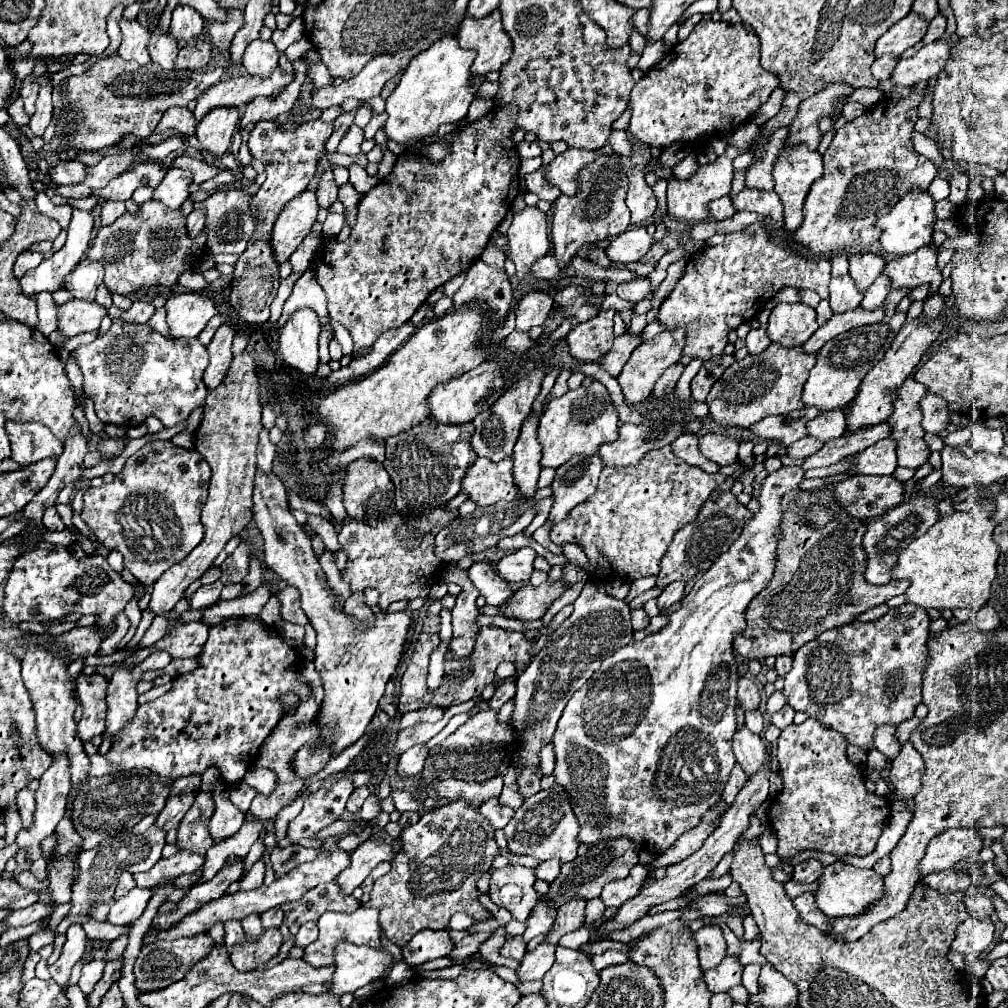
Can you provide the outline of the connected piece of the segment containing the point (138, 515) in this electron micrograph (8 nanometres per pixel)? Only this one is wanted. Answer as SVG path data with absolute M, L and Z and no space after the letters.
M152 440L126 460L124 470L114 478L114 482L102 484L100 488L88 488L84 492L82 520L94 532L98 542L124 556L124 566L142 586L152 586L170 566L184 560L202 542L204 526L200 522L200 512L204 498L208 496L210 476L208 462L204 462L196 450L178 448L170 440Z

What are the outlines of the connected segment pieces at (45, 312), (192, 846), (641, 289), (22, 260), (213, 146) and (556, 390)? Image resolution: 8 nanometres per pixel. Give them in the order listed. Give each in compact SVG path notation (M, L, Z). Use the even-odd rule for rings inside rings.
M40 292L32 296L38 306L38 318L40 324L36 326L44 336L50 336L50 332L56 328L56 302L50 298L48 292Z
M198 792L196 802L186 812L178 826L178 840L176 844L180 850L200 850L204 854L212 844L212 836L208 830L208 822L214 814L214 798L210 792Z
M632 278L630 282L618 284L616 294L628 302L640 302L650 290L650 280L648 278Z
M30 250L22 252L22 254L18 256L16 264L14 264L14 276L16 276L16 278L24 276L24 274L26 274L26 270L36 268L36 266L38 266L42 260L44 260L42 252L30 252Z
M218 106L200 120L196 138L202 144L202 148L208 150L212 156L222 156L232 142L236 124L238 124L238 108Z
M570 370L566 372L560 372L560 376L556 378L556 384L554 384L554 388L552 388L552 392L550 392L550 398L548 400L554 400L556 396L562 396L562 394L566 394L568 392L568 378L570 378Z

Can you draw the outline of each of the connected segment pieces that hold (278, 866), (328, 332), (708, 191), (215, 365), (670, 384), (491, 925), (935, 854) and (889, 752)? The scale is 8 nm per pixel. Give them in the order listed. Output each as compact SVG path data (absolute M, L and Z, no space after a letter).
M288 846L288 848L276 848L272 852L272 866L276 872L276 878L284 876L290 868L296 868L298 864L316 858L318 848L304 848L304 846Z
M322 326L322 330L320 330L320 360L322 360L322 362L330 362L328 347L332 338L334 338L332 328L330 328L330 326Z
M728 146L722 156L718 156L712 164L700 166L688 180L680 180L680 178L668 180L668 216L674 220L692 222L692 224L708 220L710 202L730 194L730 184L732 184L732 174L734 174L732 160L742 152L744 150L738 150L736 146Z
M222 324L218 328L218 332L214 334L212 342L208 344L208 352L210 352L210 364L206 368L204 374L204 382L208 386L208 390L214 390L216 386L222 384L222 380L226 378L230 364L232 364L232 338L234 338L234 330L230 324Z
M674 364L674 366L670 366L670 368L658 378L658 382L656 382L656 386L654 386L654 392L656 392L654 398L656 398L656 400L658 400L660 396L666 396L664 392L670 392L670 390L676 386L682 370L684 370L682 364Z
M491 918L488 921L481 922L481 923L475 923L472 926L470 926L467 931L469 934L473 934L476 932L488 932L493 933L496 931L496 929L499 927L498 922L495 918Z
M956 828L946 830L940 838L932 838L928 844L924 862L920 862L920 874L926 876L930 872L940 872L954 868L960 860L978 856L984 848L980 828Z
M884 724L884 726L876 728L876 732L874 732L874 748L880 750L890 760L900 752L900 742L896 738L896 726L894 724Z

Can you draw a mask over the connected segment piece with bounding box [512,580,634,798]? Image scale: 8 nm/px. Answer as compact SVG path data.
M586 582L580 596L574 602L574 612L566 618L552 636L548 636L544 648L534 656L524 674L516 680L516 708L512 714L512 726L516 728L516 736L522 736L522 744L516 748L516 756L512 763L522 766L518 786L524 798L534 796L540 790L540 748L550 742L554 736L556 724L566 708L568 700L582 684L600 668L602 658L608 658L618 648L626 646L632 638L634 630L630 626L630 608L624 600L616 600L604 590L602 582Z

